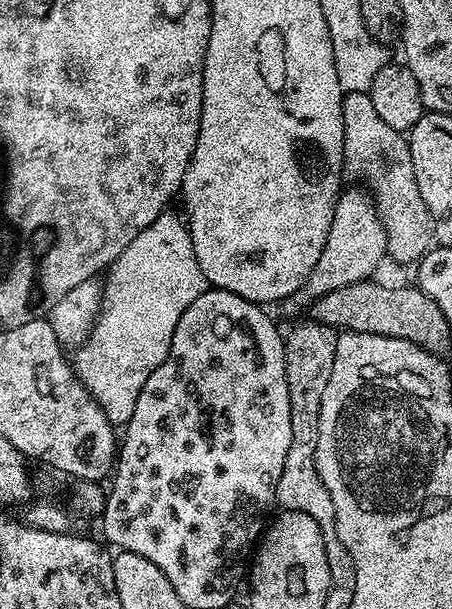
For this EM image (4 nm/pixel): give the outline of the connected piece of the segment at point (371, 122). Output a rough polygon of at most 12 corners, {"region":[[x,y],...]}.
{"region":[[344,93],[343,172],[360,178],[386,257],[436,245],[411,143],[370,93]]}

